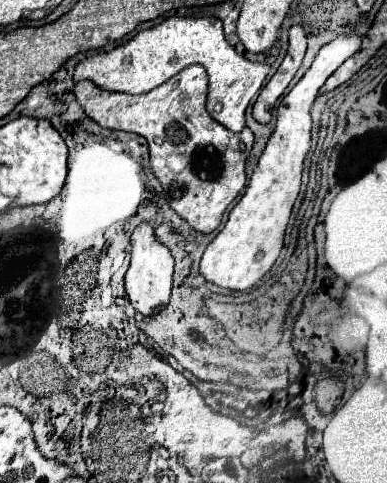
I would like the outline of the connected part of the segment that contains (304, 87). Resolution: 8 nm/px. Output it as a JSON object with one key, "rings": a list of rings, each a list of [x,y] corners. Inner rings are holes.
{"rings":[[[339,33],[333,41],[323,45],[307,69],[307,73],[297,81],[297,85],[283,97],[277,109],[277,127],[267,141],[263,155],[249,179],[247,191],[239,203],[231,209],[225,227],[219,235],[207,245],[201,257],[201,273],[207,281],[227,287],[233,291],[243,291],[259,283],[259,279],[273,267],[283,247],[285,227],[293,209],[293,203],[299,195],[303,159],[311,143],[311,105],[319,95],[319,89],[325,85],[329,75],[355,51],[361,49],[363,37],[359,33]]]}

